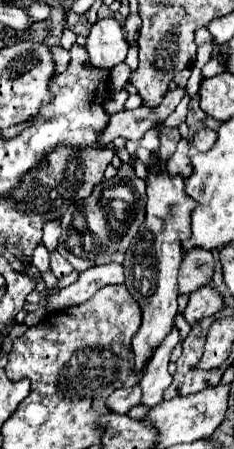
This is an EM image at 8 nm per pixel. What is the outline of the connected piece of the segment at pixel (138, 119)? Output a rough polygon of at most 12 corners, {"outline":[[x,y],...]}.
{"outline":[[185,88],[168,91],[154,109],[112,115],[104,143],[118,137],[140,141],[182,101]]}

